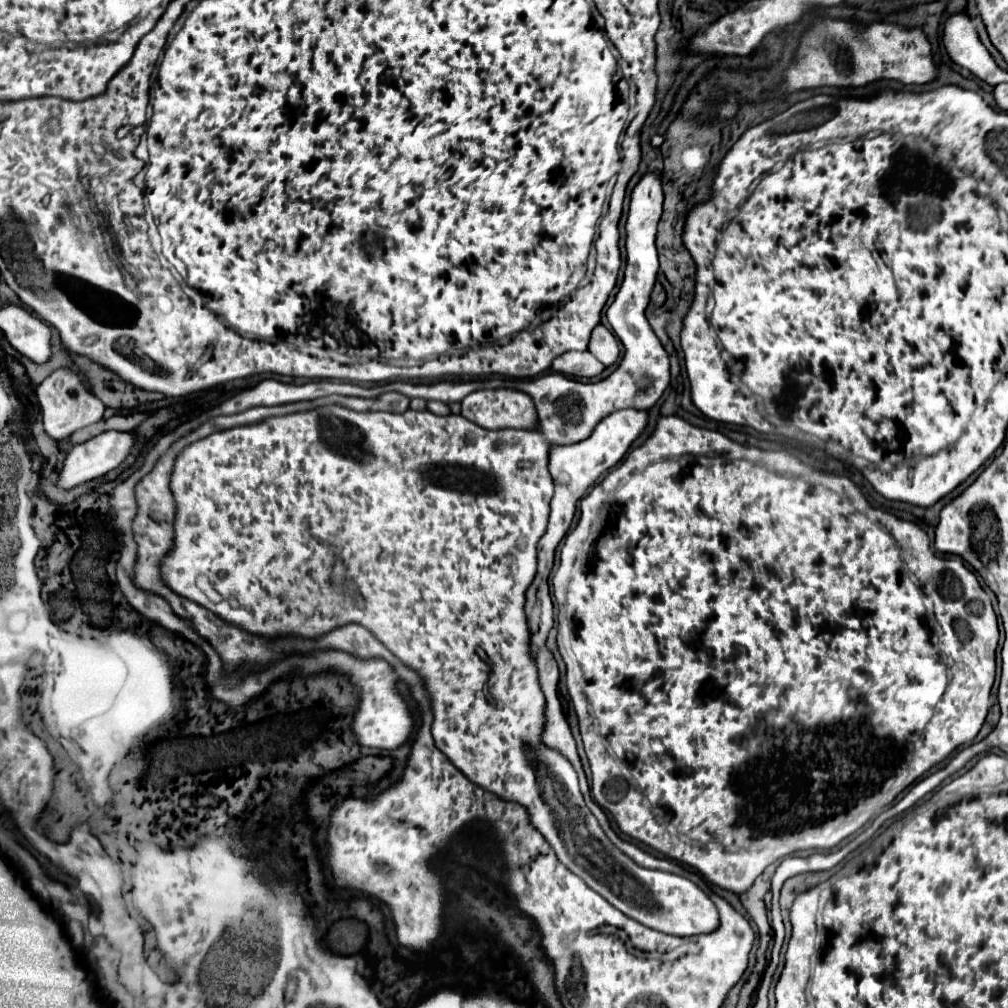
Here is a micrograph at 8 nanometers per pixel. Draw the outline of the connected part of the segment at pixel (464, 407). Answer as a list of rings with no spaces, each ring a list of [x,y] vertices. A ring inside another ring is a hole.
[[[481,390],[461,402],[461,416],[487,430],[535,430],[539,424],[531,396],[519,390]]]

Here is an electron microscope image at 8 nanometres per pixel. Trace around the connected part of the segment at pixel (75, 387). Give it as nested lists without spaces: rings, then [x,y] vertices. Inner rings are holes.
[[[60,368],[54,371],[49,378],[45,378],[37,386],[37,400],[43,412],[45,432],[55,440],[67,440],[75,430],[99,422],[105,412],[105,404],[83,384],[77,371],[71,368]]]

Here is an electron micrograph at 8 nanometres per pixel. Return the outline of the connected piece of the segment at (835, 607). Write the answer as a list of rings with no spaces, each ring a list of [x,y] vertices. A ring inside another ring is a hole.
[[[673,415],[659,417],[655,430],[643,444],[639,448],[631,450],[621,466],[617,466],[615,470],[611,471],[606,478],[593,487],[590,494],[581,500],[580,520],[575,529],[568,533],[565,546],[561,548],[563,552],[560,552],[560,566],[557,574],[552,578],[552,585],[554,604],[558,609],[557,645],[567,664],[567,690],[576,715],[579,716],[581,738],[585,754],[591,764],[591,774],[593,774],[591,792],[593,792],[595,802],[603,810],[611,812],[617,826],[627,836],[663,852],[665,856],[677,860],[677,862],[697,868],[709,882],[713,882],[725,890],[731,890],[735,894],[743,894],[753,886],[755,878],[771,862],[777,862],[779,858],[785,858],[787,854],[797,852],[797,850],[811,850],[811,848],[829,850],[829,848],[837,846],[843,838],[851,836],[867,822],[865,814],[861,812],[865,808],[865,800],[873,798],[873,812],[885,808],[887,804],[891,804],[895,800],[895,796],[899,792],[905,790],[905,774],[907,774],[907,786],[909,786],[915,778],[919,778],[931,766],[941,762],[955,748],[969,744],[969,740],[973,740],[977,736],[977,732],[981,730],[985,716],[989,712],[989,696],[991,696],[991,688],[995,682],[995,668],[997,668],[995,648],[999,642],[999,624],[997,624],[997,615],[992,604],[996,596],[993,592],[981,588],[975,572],[969,570],[961,558],[941,556],[941,554],[937,554],[936,550],[931,550],[931,542],[929,542],[927,534],[916,523],[886,514],[886,511],[870,506],[859,488],[846,475],[823,472],[808,465],[810,464],[807,461],[808,457],[803,459],[803,453],[788,447],[763,450],[748,444],[737,444],[719,430],[701,428]],[[761,828],[767,828],[765,836],[757,838],[757,832],[761,832]]]

